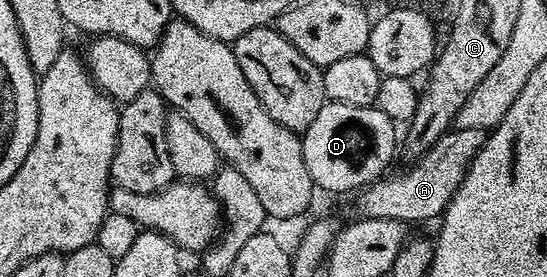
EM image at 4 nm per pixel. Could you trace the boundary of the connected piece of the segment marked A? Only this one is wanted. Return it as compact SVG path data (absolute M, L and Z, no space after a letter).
M472 126L454 127L451 134L441 136L425 153L416 157L406 172L397 172L394 176L386 174L360 189L355 196L357 208L361 211L358 213L366 220L387 218L402 222L433 219L436 221L449 204L449 172L454 172L454 177L457 178L464 176L475 154L484 146L486 135L485 130Z

